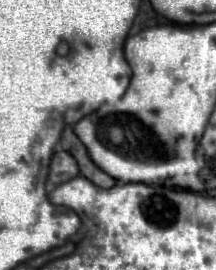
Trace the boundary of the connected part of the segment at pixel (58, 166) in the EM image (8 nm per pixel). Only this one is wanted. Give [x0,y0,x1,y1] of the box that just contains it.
[48,150,80,184]

